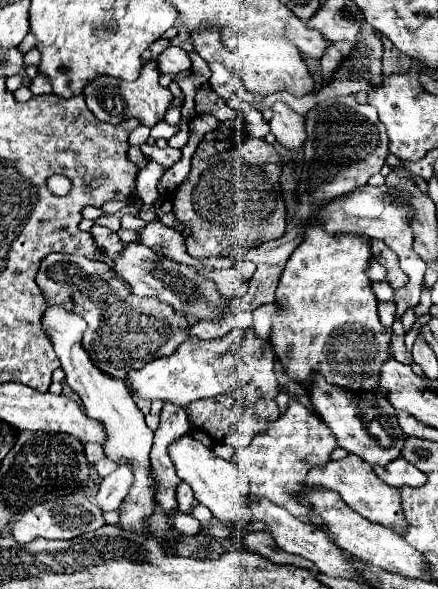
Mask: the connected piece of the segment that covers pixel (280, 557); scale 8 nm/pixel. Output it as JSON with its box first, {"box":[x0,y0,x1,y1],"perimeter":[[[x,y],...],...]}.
{"box":[243,532,313,570],"perimeter":[[[253,532],[253,534],[247,534],[243,538],[243,544],[247,544],[249,550],[273,560],[275,564],[293,564],[293,566],[299,566],[299,568],[309,568],[313,570],[313,562],[303,558],[303,556],[297,556],[297,554],[289,554],[285,550],[281,550],[273,536],[265,534],[265,532]]]}

